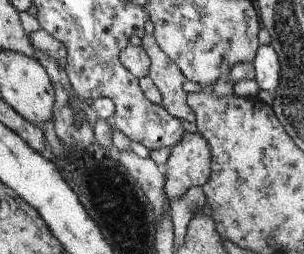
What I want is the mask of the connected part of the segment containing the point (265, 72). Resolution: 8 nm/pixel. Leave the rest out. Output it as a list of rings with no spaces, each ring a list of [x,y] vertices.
[[[260,45],[254,59],[255,77],[260,90],[273,91],[280,84],[282,67],[271,45]]]

